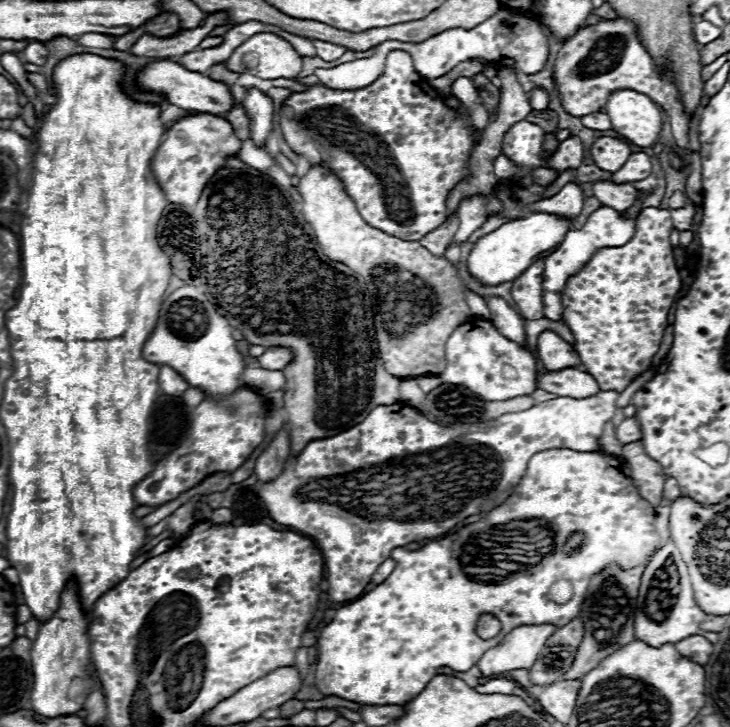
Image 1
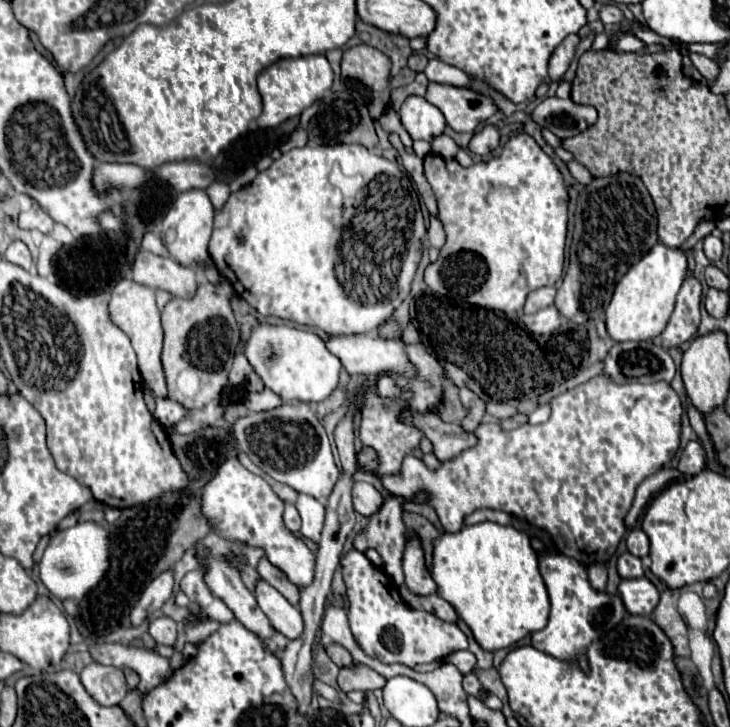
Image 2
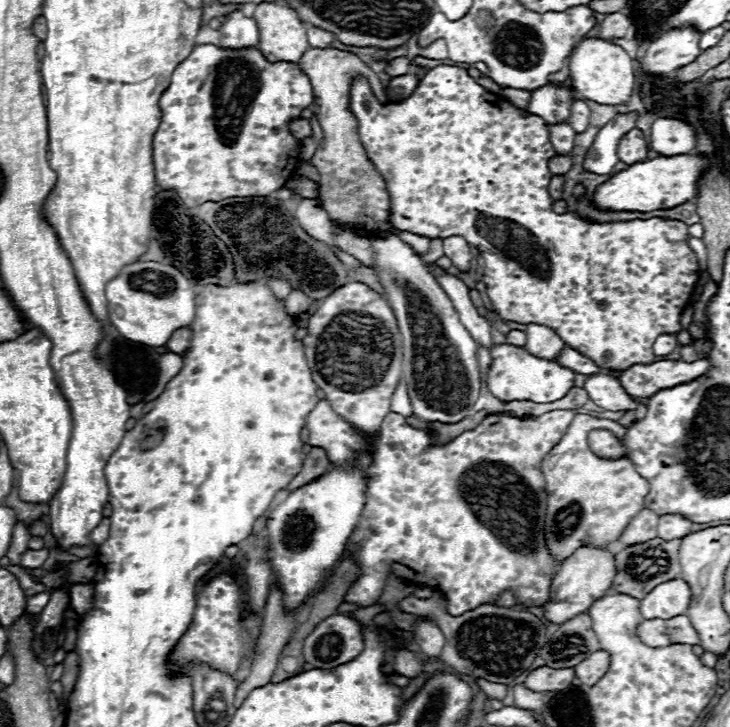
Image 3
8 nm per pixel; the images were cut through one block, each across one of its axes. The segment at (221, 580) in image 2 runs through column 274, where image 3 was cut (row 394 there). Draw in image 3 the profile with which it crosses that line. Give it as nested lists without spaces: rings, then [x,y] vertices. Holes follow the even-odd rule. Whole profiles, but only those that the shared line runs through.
[[[702,358],[696,362],[684,360],[658,360],[652,364],[632,366],[622,372],[620,384],[634,398],[650,398],[664,388],[692,382],[710,370],[710,360]]]

